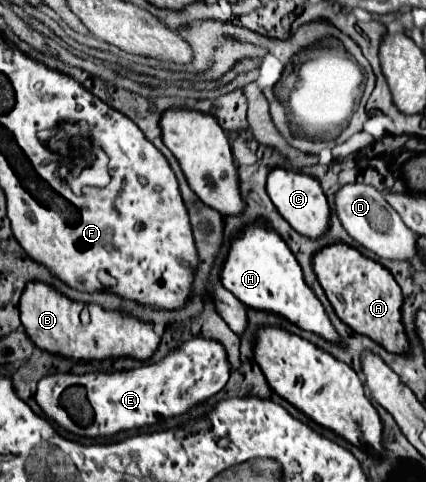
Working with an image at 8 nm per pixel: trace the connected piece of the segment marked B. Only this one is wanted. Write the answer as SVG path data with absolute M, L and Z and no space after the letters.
M29 282L21 294L21 322L29 340L49 352L63 358L79 360L109 360L109 358L135 358L149 360L159 346L159 336L153 332L151 324L143 324L135 316L109 312L101 306L71 302L55 288L43 282Z

